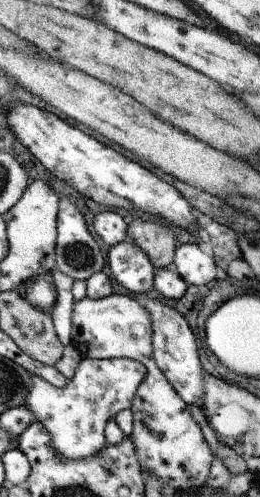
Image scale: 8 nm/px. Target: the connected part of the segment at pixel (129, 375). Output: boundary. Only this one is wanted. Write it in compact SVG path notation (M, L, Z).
M83 358L78 365L74 378L68 381L63 387L52 386L40 376L32 375L32 384L28 390L28 396L24 400L26 408L30 408L36 416L36 421L44 424L46 430L52 434L52 446L58 452L58 458L64 460L82 460L82 458L92 458L100 450L104 450L108 445L105 437L105 427L122 410L130 409L134 402L134 394L137 393L138 386L142 384L142 379L146 376L146 367L140 362L132 359L88 359Z

